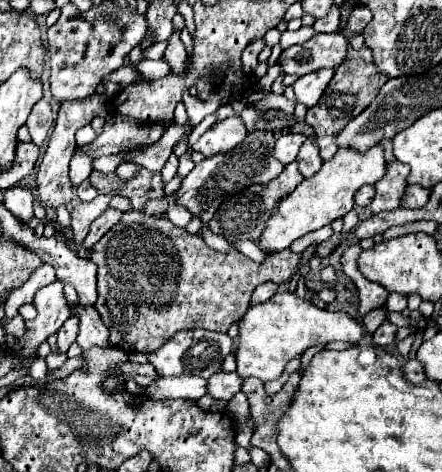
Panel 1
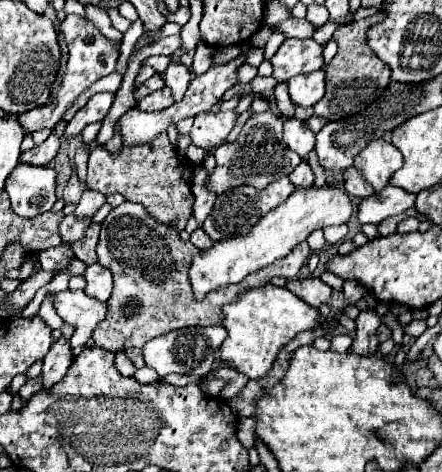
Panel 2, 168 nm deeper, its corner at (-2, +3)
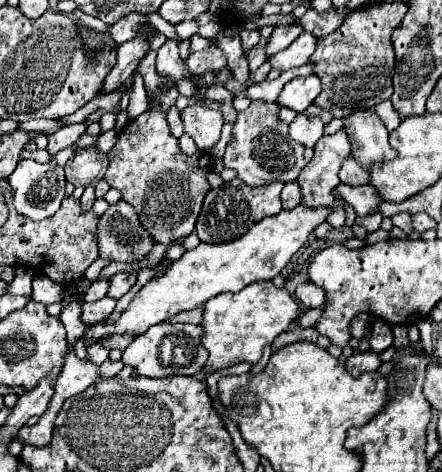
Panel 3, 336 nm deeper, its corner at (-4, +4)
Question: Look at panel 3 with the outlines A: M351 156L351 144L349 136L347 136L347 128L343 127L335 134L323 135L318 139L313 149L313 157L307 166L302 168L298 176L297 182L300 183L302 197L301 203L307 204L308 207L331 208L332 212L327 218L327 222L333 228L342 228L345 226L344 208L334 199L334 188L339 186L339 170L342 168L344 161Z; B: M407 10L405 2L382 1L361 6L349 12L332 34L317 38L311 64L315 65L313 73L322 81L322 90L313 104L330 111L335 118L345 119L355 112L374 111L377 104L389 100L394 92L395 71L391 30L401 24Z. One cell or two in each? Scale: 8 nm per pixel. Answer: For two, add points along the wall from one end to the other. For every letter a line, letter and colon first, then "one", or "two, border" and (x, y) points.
A: one
B: one

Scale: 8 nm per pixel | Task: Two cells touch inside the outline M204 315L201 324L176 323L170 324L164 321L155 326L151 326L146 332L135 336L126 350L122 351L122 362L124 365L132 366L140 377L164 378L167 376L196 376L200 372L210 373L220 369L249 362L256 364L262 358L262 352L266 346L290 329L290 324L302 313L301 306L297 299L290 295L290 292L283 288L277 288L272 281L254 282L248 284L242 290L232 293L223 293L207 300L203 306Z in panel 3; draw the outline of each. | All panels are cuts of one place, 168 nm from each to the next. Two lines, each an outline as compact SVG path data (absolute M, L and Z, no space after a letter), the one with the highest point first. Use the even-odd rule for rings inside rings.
M272 281L254 282L238 292L214 296L206 301L203 310L203 346L209 352L203 369L205 373L241 362L256 364L262 358L264 348L272 345L279 334L289 330L290 324L302 313L299 302L286 287L277 288Z
M164 321L135 336L126 350L122 351L122 362L124 365L132 366L140 377L159 379L177 375L196 376L203 372L209 355L203 346L204 333L201 324L170 324Z

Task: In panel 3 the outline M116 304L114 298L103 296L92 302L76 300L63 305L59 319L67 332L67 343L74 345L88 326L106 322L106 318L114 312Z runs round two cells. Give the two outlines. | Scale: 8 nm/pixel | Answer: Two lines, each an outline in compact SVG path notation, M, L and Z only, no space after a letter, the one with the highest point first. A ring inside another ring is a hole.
M103 296L100 300L87 302L81 300L81 323L91 327L96 323L106 322L106 318L114 312L117 301L114 298Z
M76 300L70 304L63 305L60 322L67 332L67 343L74 345L78 339L84 335L87 326L81 323L81 300Z

